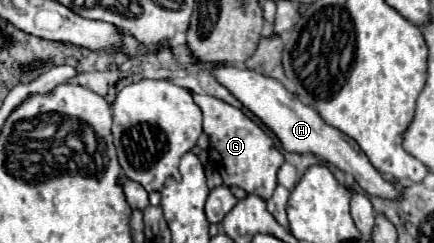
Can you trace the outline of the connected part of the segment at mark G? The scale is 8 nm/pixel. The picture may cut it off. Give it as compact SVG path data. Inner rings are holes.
M193 93L193 99L201 107L203 131L211 141L209 155L221 167L219 175L223 177L223 185L241 187L247 193L267 201L273 195L273 189L277 187L277 171L285 161L283 153L275 149L273 139L241 109L231 107L229 103L209 97L205 93Z

